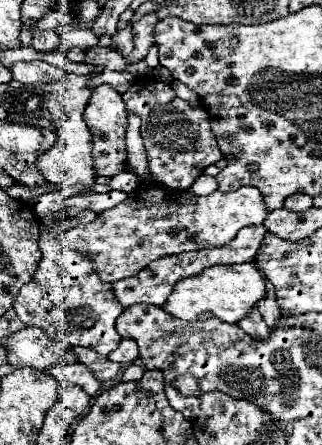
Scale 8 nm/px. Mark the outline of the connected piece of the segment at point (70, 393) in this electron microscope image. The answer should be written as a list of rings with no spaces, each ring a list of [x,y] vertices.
[[[68,386],[68,388],[62,392],[60,400],[64,402],[66,408],[70,408],[70,410],[74,410],[74,412],[78,412],[78,414],[82,414],[82,412],[88,408],[88,404],[90,404],[90,396],[88,396],[86,392],[82,392],[80,388],[72,388],[72,386]]]

